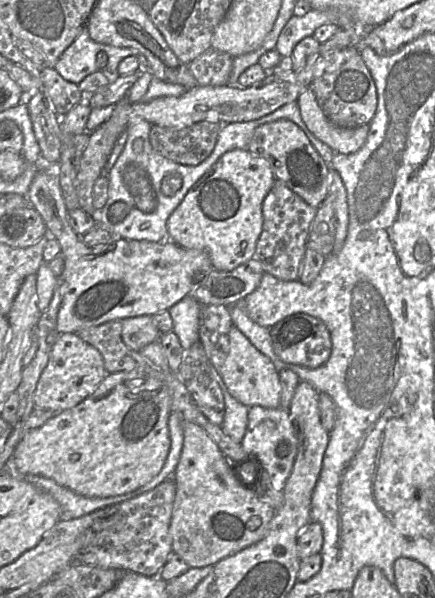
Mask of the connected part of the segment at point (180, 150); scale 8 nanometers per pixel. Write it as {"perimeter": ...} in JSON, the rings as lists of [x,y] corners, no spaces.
{"perimeter":[[[201,121],[183,129],[151,125],[149,140],[155,152],[188,166],[203,162],[213,151],[221,124]]]}

